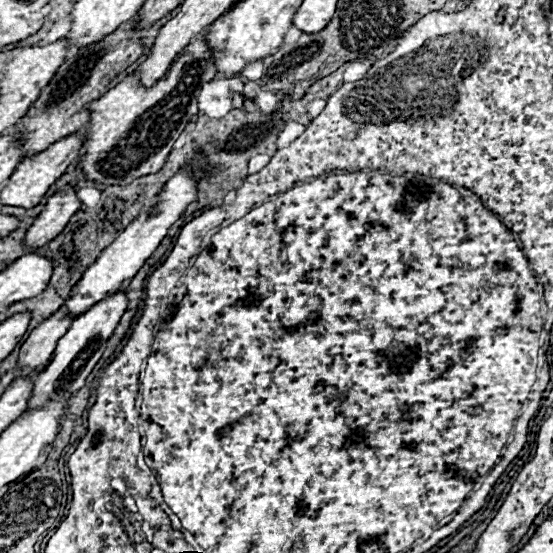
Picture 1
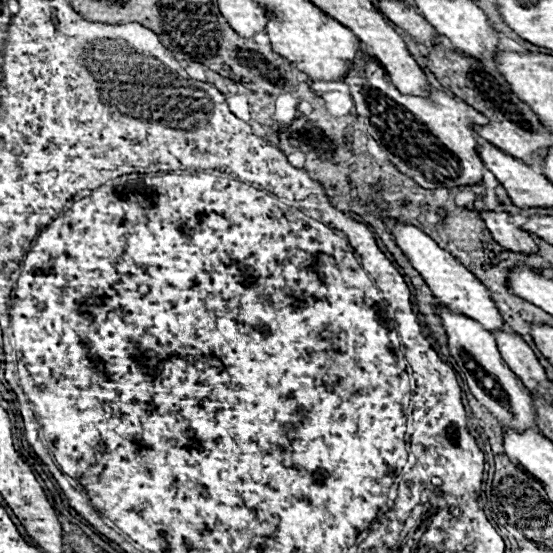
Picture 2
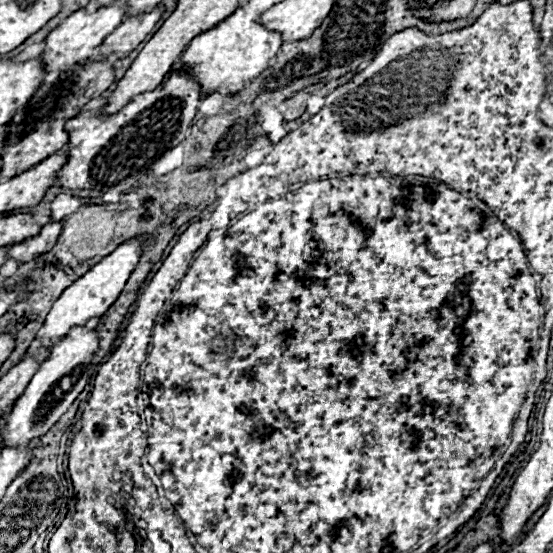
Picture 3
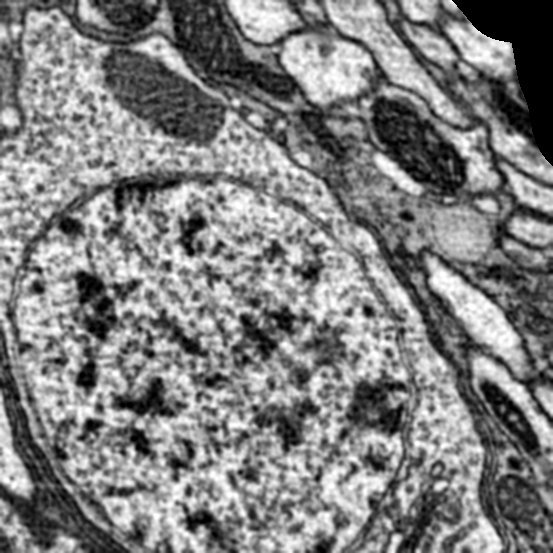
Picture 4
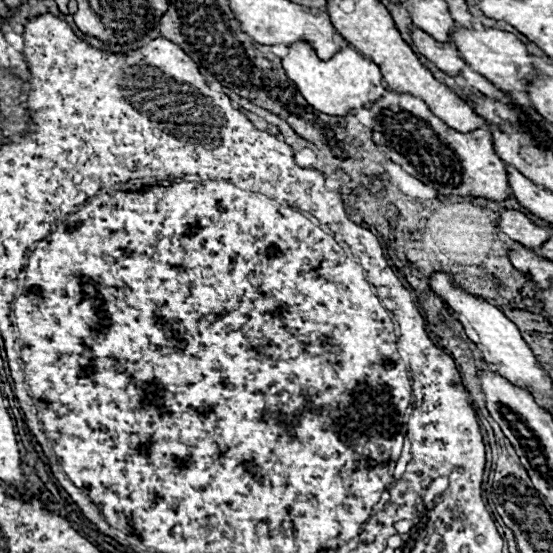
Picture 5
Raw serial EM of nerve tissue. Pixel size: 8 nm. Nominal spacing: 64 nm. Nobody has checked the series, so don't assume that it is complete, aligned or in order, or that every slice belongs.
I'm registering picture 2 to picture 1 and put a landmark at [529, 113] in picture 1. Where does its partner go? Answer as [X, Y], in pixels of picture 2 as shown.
[23, 113]

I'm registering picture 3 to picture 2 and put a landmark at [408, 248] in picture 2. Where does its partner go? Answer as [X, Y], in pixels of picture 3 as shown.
[144, 248]

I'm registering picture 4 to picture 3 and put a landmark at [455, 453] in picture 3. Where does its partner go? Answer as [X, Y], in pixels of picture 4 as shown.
[97, 453]

